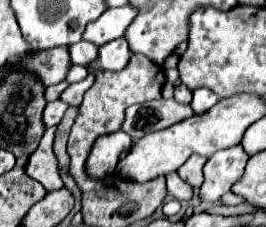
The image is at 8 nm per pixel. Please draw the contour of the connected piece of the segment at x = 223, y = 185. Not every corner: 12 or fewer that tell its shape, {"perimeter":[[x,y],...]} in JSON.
{"perimeter":[[239,145],[211,155],[203,169],[201,201],[217,201],[243,177]]}

